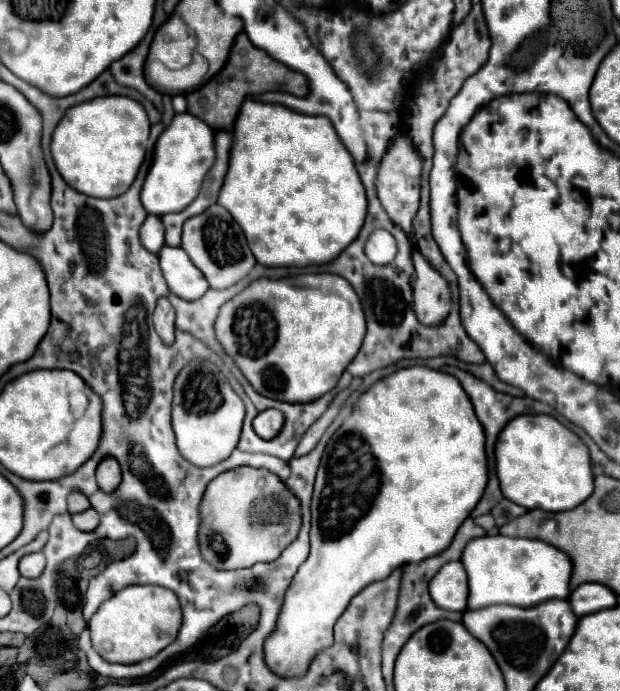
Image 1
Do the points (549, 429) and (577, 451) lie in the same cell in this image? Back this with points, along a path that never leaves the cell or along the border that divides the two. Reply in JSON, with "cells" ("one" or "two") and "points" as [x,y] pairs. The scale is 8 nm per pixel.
{"cells":"one","points":[[562,436]]}

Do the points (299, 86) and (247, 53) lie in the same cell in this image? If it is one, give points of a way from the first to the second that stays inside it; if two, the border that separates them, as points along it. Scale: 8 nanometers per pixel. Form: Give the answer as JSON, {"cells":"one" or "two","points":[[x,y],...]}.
{"cells":"one","points":[[272,69]]}

